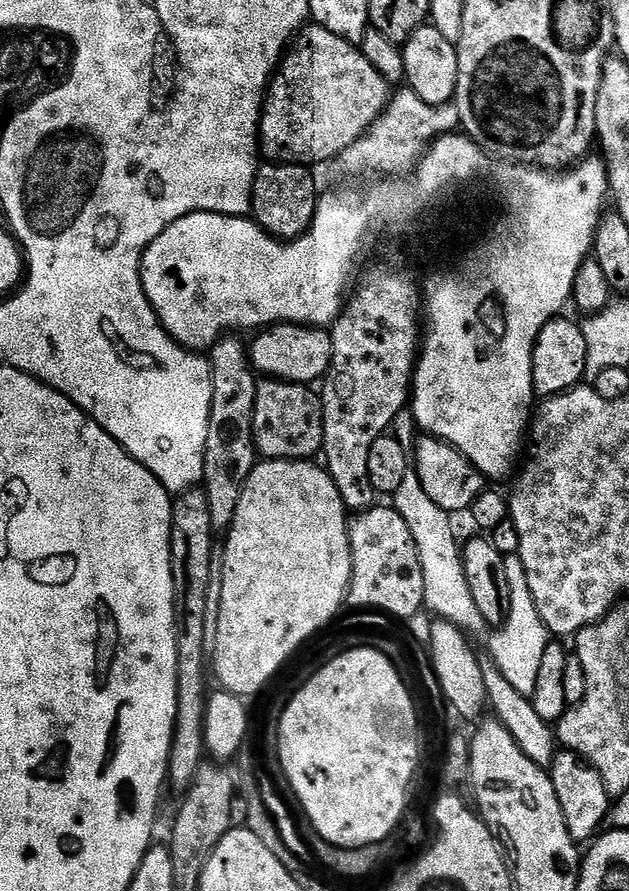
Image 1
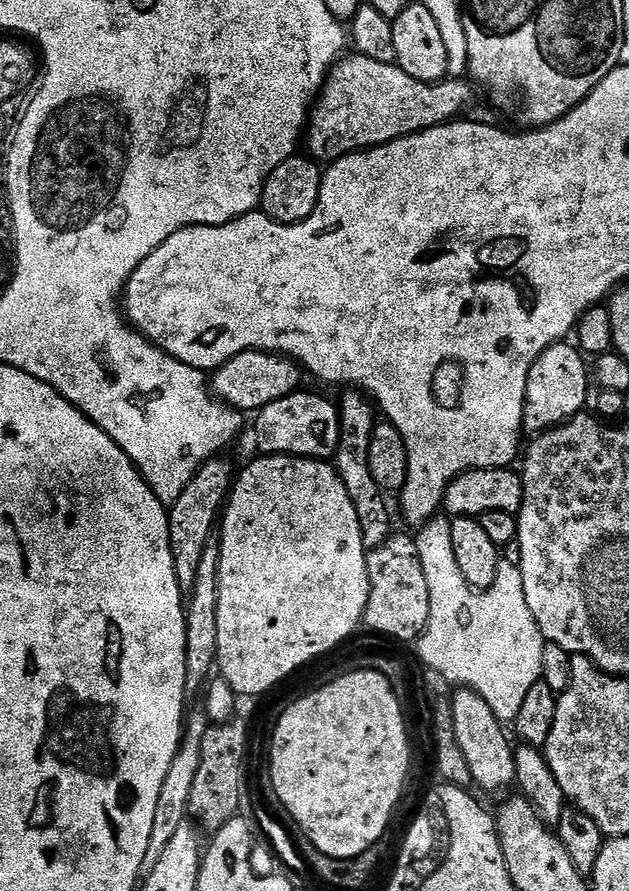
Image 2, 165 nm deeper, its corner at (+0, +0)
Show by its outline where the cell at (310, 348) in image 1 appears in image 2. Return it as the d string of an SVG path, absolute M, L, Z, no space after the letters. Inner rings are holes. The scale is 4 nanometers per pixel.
M253 350L230 358L210 376L210 387L229 408L245 414L255 414L278 398L286 398L301 387L302 369L295 360L274 352Z

